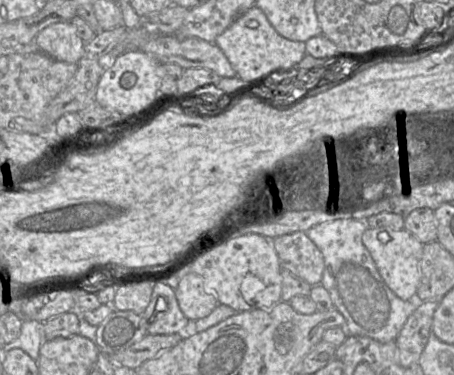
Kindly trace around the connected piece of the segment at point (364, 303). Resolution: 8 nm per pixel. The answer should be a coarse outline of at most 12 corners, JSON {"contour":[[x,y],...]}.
{"contour":[[366,220],[306,234],[347,334],[395,341],[417,301],[386,286],[362,242]]}

